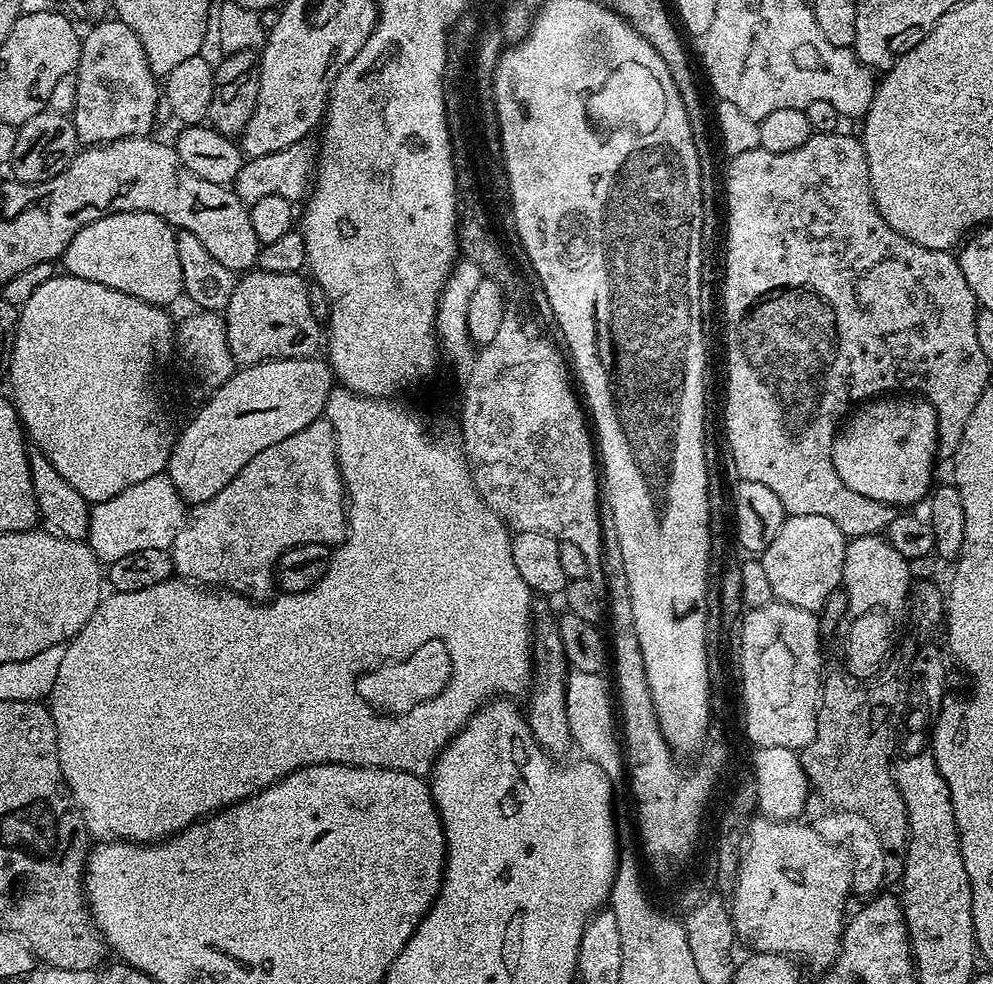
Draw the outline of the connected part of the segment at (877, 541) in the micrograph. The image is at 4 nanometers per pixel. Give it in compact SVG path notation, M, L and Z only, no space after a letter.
M883 535L857 536L848 540L846 562L844 563L844 599L852 600L852 608L864 612L872 604L898 608L902 598L910 594L908 582L909 561L898 554Z

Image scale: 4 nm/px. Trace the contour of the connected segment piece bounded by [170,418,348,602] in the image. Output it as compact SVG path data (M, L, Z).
M321 418L310 422L310 426L306 426L306 430L298 430L298 434L290 434L290 438L282 438L282 442L274 442L274 446L266 446L266 450L262 450L262 454L254 454L254 458L250 458L250 462L246 462L246 466L242 466L242 470L238 470L238 474L234 478L230 478L230 482L226 482L226 486L222 486L222 490L218 490L218 494L214 494L214 498L195 505L185 519L182 530L178 530L178 538L174 538L170 551L173 569L177 577L189 582L199 582L204 586L221 590L228 589L240 593L241 596L247 596L250 600L264 602L273 595L276 563L280 560L282 553L299 544L339 545L347 531L346 485L340 477L340 462L336 456L336 432L332 429L331 422Z

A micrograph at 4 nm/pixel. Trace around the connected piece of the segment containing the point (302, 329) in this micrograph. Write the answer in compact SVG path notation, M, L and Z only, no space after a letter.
M249 270L237 279L236 285L234 286L234 294L230 294L230 302L225 306L222 310L222 315L224 318L224 325L226 326L226 338L230 342L230 350L232 351L232 357L235 358L237 365L247 366L249 364L261 364L264 360L293 360L294 358L304 358L306 356L316 356L318 350L316 347L321 347L322 344L322 324L321 321L316 320L314 318L314 314L312 313L312 303L310 302L310 298L308 297L308 284L306 280L303 280L305 277L300 274L270 274L269 272L261 272L259 270Z

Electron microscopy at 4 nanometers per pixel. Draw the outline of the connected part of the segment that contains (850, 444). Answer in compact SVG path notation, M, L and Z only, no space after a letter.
M908 394L873 398L857 407L837 431L836 440L832 444L834 470L838 470L838 478L842 478L842 482L854 490L854 494L866 494L866 498L874 498L883 504L916 504L923 496L925 499L929 495L934 484L932 467L938 464L937 438L936 411L928 400L913 398Z

